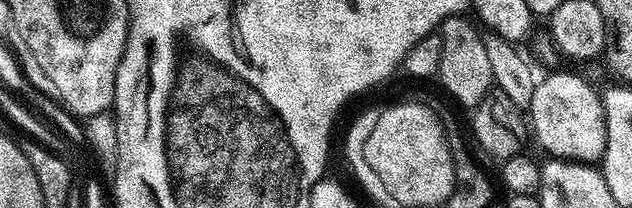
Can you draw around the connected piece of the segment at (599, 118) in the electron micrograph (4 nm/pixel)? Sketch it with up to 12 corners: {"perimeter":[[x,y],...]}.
{"perimeter":[[576,73],[541,76],[534,137],[555,158],[596,163],[604,99]]}

